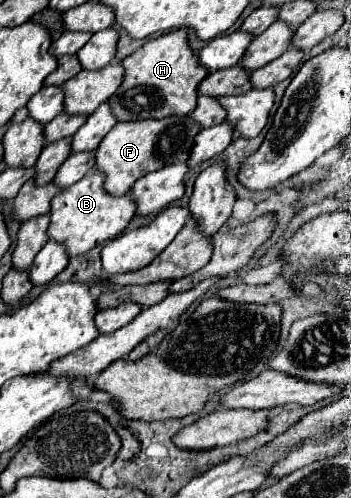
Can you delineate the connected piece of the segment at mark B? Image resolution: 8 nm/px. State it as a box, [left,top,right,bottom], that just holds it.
[48,172,136,256]

